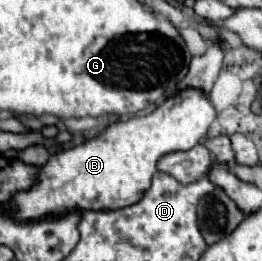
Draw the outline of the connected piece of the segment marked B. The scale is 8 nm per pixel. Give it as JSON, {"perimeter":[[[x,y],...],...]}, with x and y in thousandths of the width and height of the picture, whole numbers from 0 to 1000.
{"perimeter":[[[714,341],[599,402],[592,425],[561,448],[500,448],[485,464],[431,471],[378,525],[340,533],[279,571],[195,594],[195,609],[164,632],[164,678],[149,678],[149,709],[134,709],[118,739],[88,739],[88,755],[73,755],[73,816],[88,816],[88,831],[149,831],[149,816],[195,816],[195,801],[271,801],[271,785],[302,785],[302,801],[317,808],[447,801],[469,785],[500,785],[531,770],[546,732],[569,716],[615,594],[744,563],[782,525],[821,448],[828,433],[805,387],[775,372],[775,356],[760,356],[752,341]]]}

